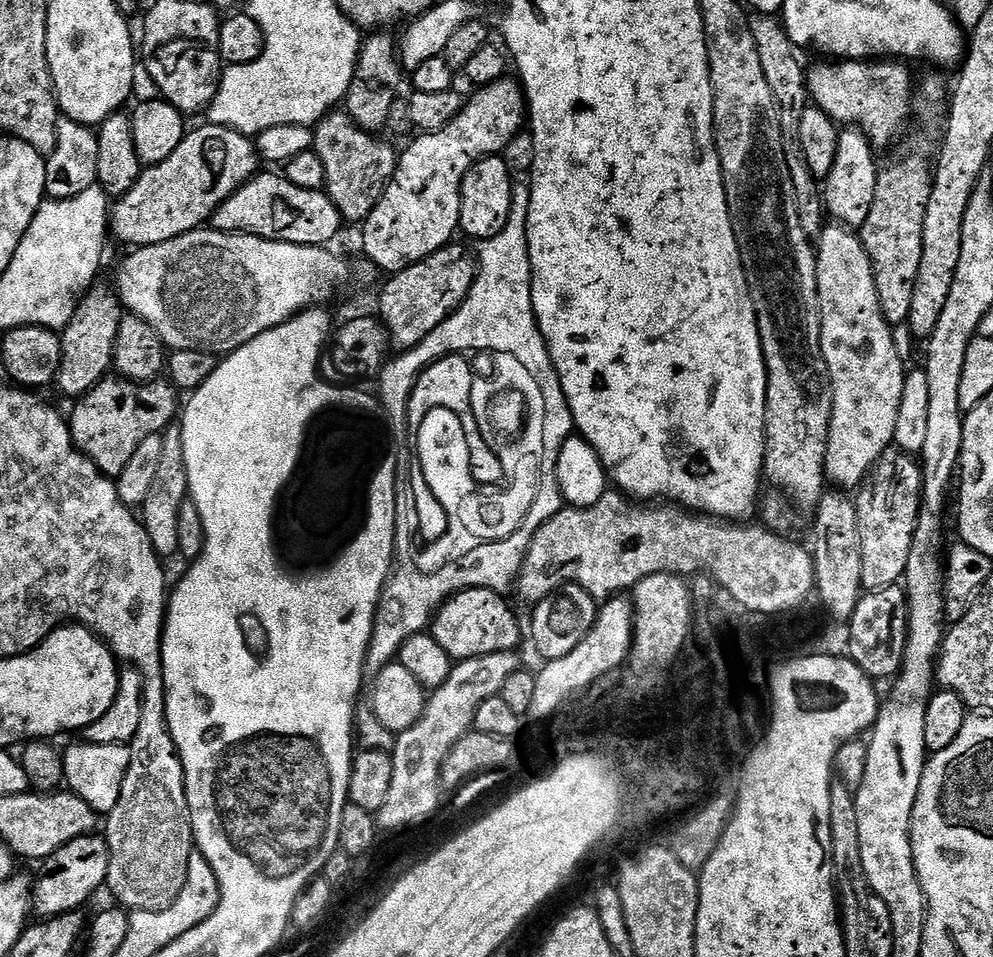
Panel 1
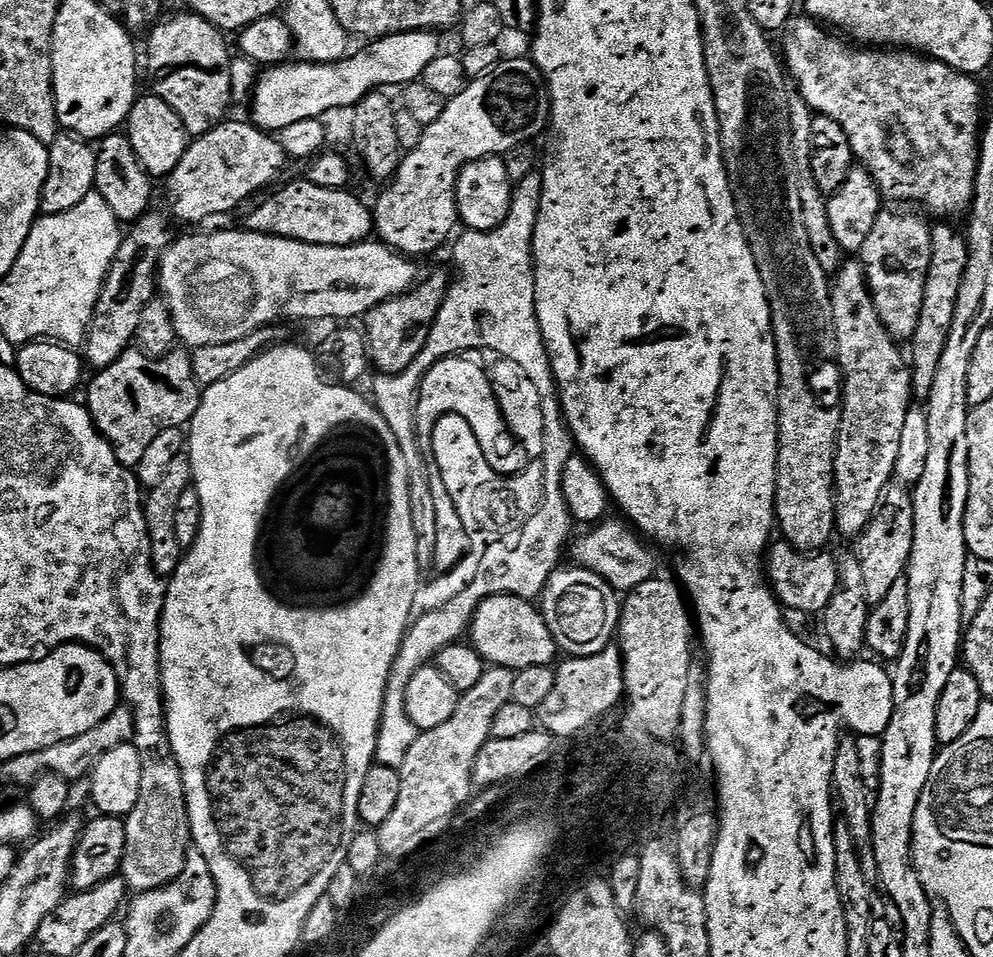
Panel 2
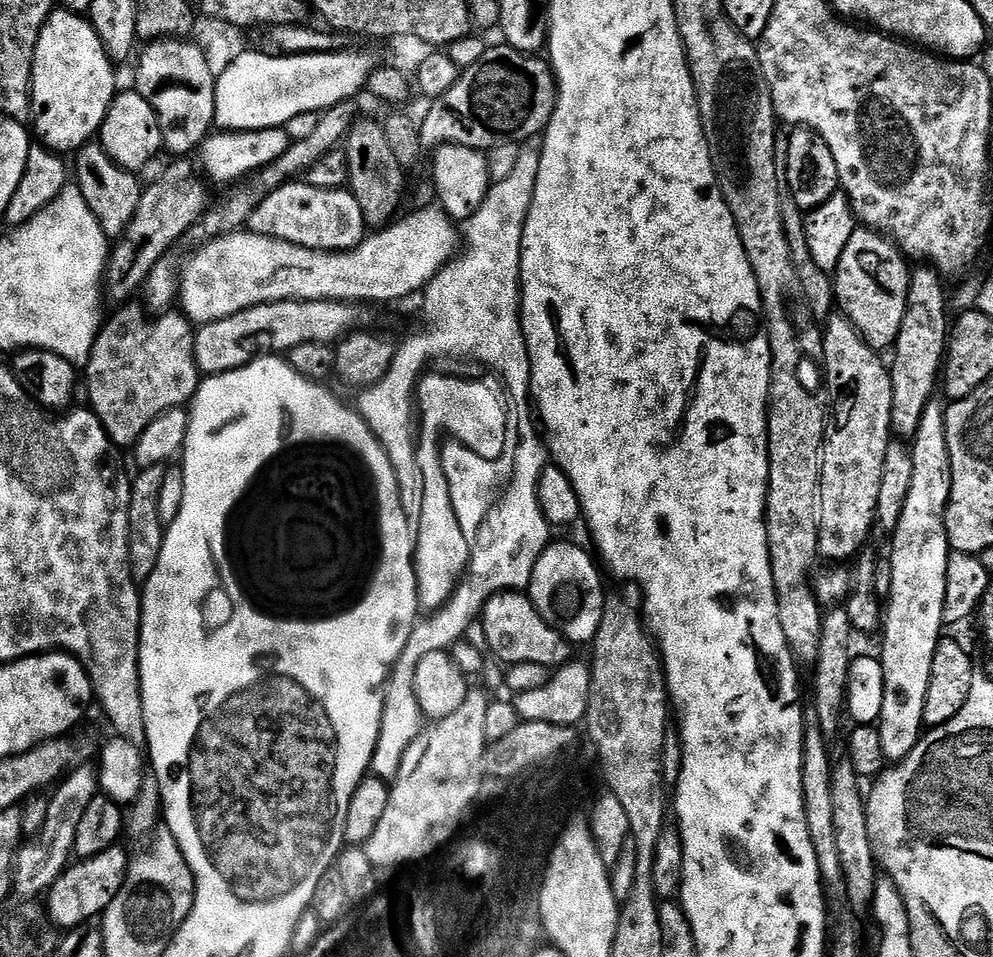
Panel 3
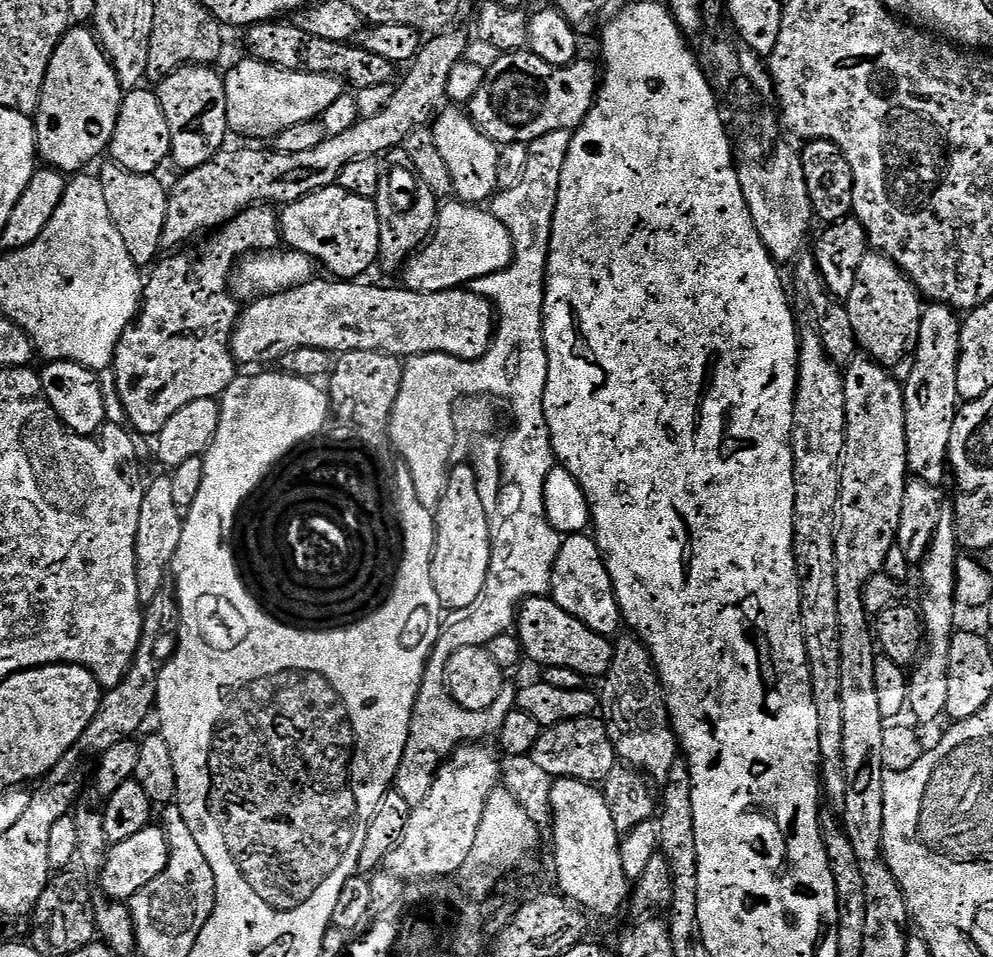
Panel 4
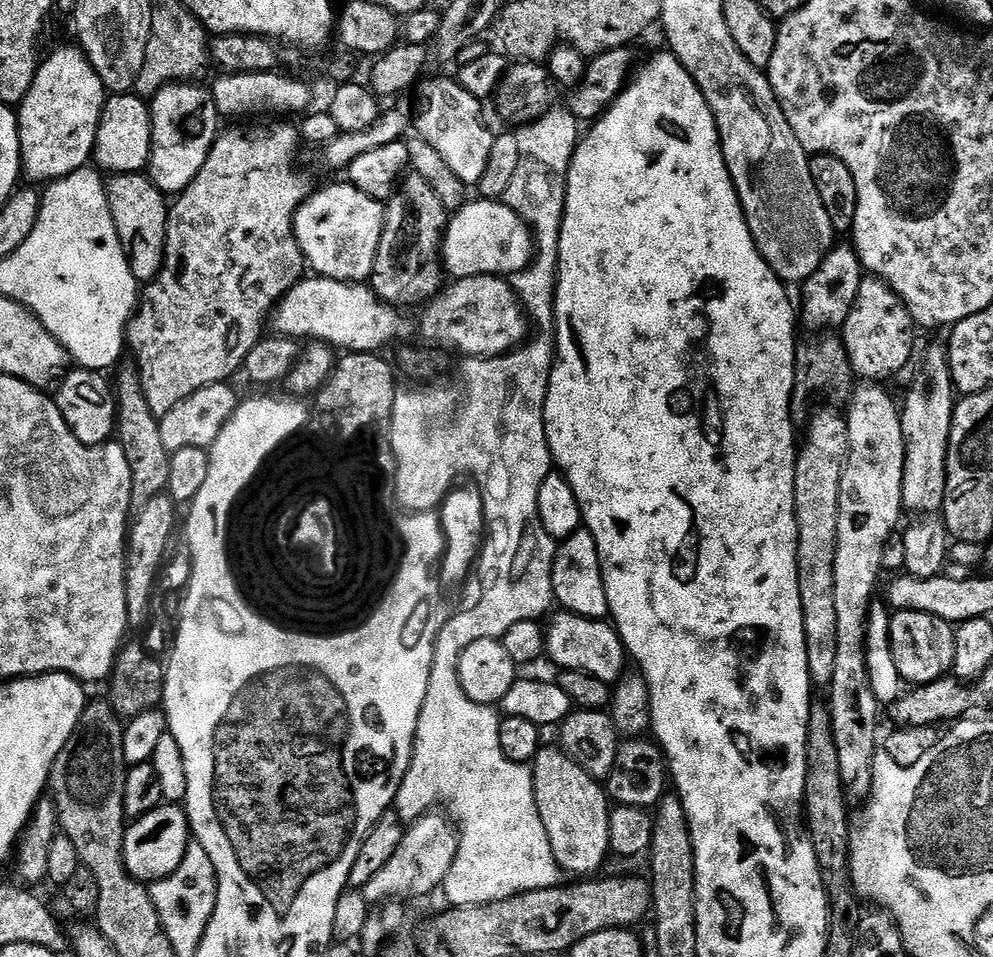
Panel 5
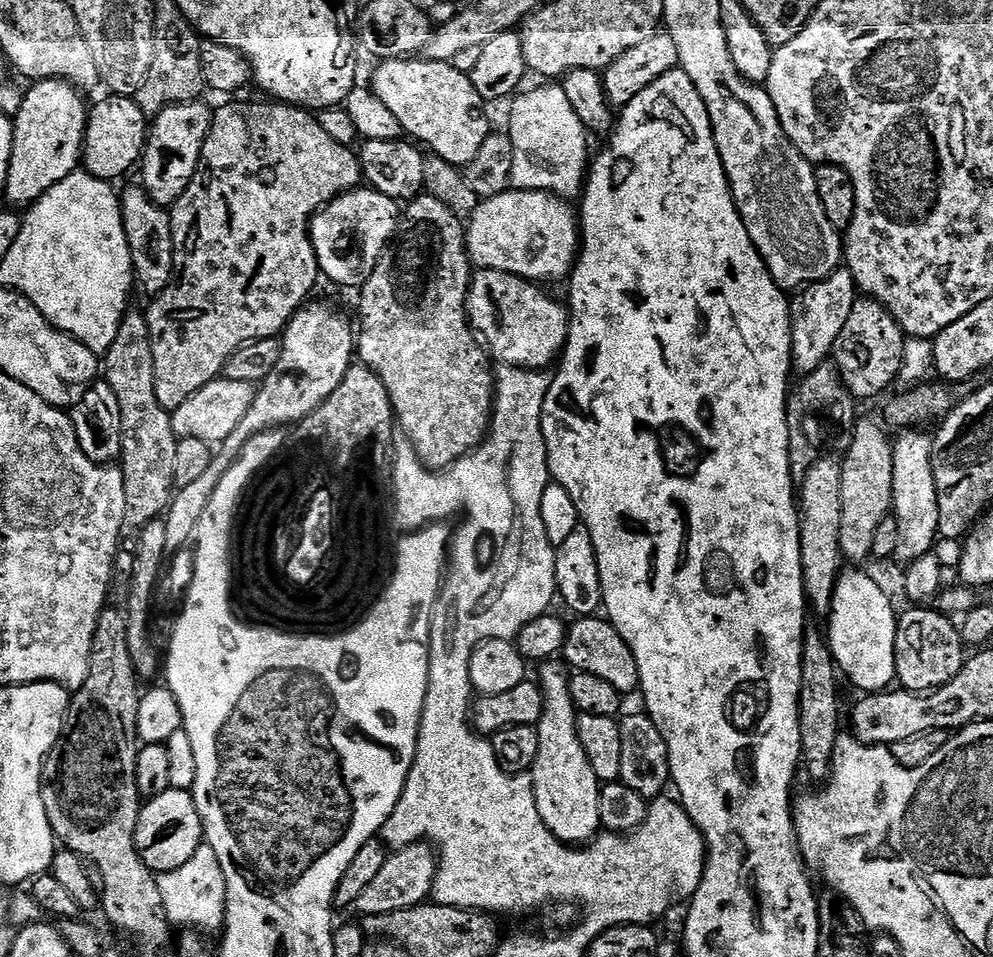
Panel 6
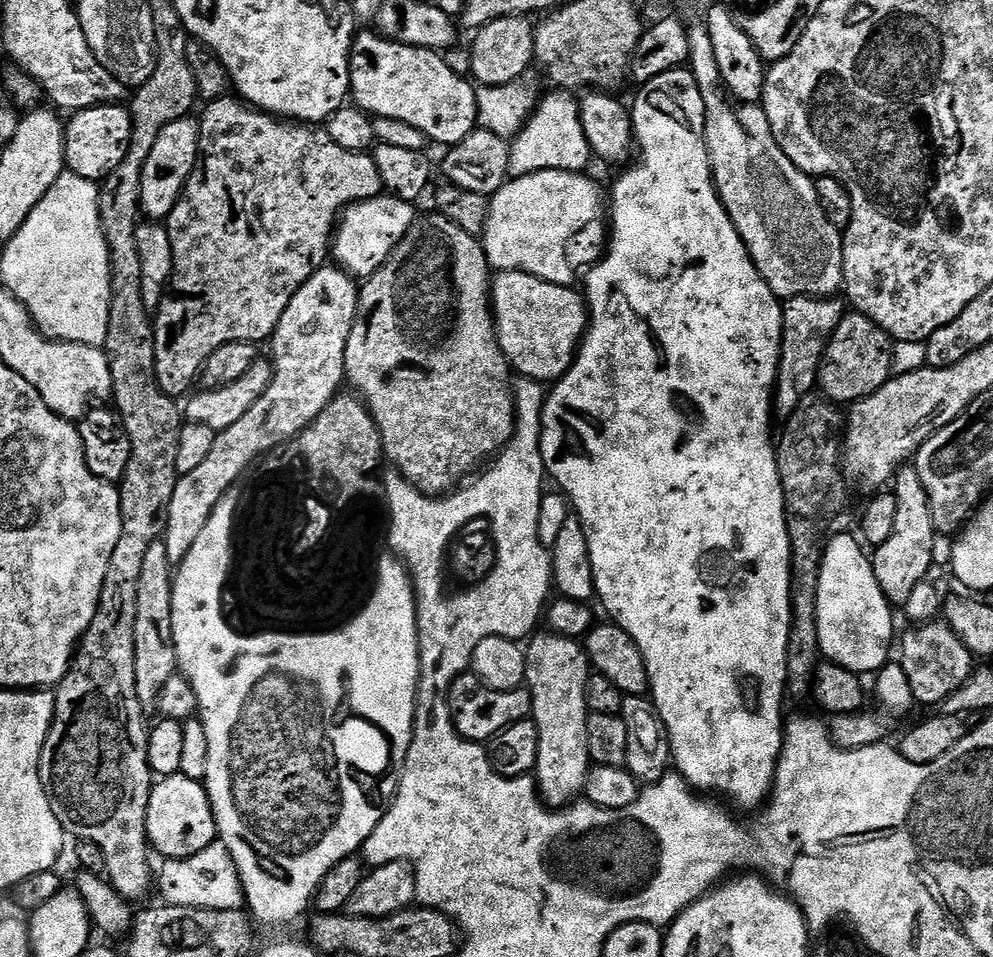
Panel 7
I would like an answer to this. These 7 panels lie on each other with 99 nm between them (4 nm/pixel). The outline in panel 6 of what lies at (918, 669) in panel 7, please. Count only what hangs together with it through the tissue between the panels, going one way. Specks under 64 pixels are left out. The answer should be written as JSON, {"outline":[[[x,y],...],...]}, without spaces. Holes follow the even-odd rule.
{"outline":[[[912,606],[909,612],[901,611],[897,622],[896,640],[896,680],[899,687],[906,692],[933,692],[936,688],[946,686],[962,670],[966,659],[966,645],[961,636],[961,629],[952,625],[945,613],[931,606]]]}

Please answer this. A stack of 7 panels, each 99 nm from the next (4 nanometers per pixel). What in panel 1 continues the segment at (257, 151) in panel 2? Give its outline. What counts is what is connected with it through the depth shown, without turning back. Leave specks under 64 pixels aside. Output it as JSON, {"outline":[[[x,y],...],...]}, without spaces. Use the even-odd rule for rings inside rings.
{"outline":[[[205,123],[203,127],[196,128],[193,132],[191,129],[178,150],[174,150],[170,158],[166,158],[166,162],[145,167],[132,189],[115,201],[110,212],[110,232],[113,237],[117,236],[124,244],[145,248],[151,244],[161,244],[170,238],[178,238],[187,232],[194,232],[205,222],[211,221],[219,204],[226,202],[226,198],[230,198],[244,183],[257,175],[257,149],[249,137],[217,124]]]}

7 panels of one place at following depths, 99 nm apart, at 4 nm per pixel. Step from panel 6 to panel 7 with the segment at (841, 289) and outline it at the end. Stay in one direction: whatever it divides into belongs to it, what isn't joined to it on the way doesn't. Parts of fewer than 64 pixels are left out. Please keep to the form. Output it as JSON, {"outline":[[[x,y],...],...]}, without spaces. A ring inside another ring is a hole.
{"outline":[[[793,296],[785,299],[782,307],[784,333],[780,347],[780,373],[776,376],[774,412],[777,417],[787,418],[798,410],[802,398],[813,395],[820,378],[820,363],[826,354],[826,346],[834,330],[838,330],[844,320],[846,304],[840,298]]]}

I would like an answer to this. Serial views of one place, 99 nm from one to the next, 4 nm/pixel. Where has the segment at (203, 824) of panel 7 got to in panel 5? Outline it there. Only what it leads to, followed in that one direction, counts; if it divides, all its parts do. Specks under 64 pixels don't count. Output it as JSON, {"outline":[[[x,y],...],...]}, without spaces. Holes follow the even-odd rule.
{"outline":[[[168,802],[133,819],[123,840],[123,862],[128,875],[141,882],[155,882],[174,874],[190,850],[190,827],[183,807]]]}

